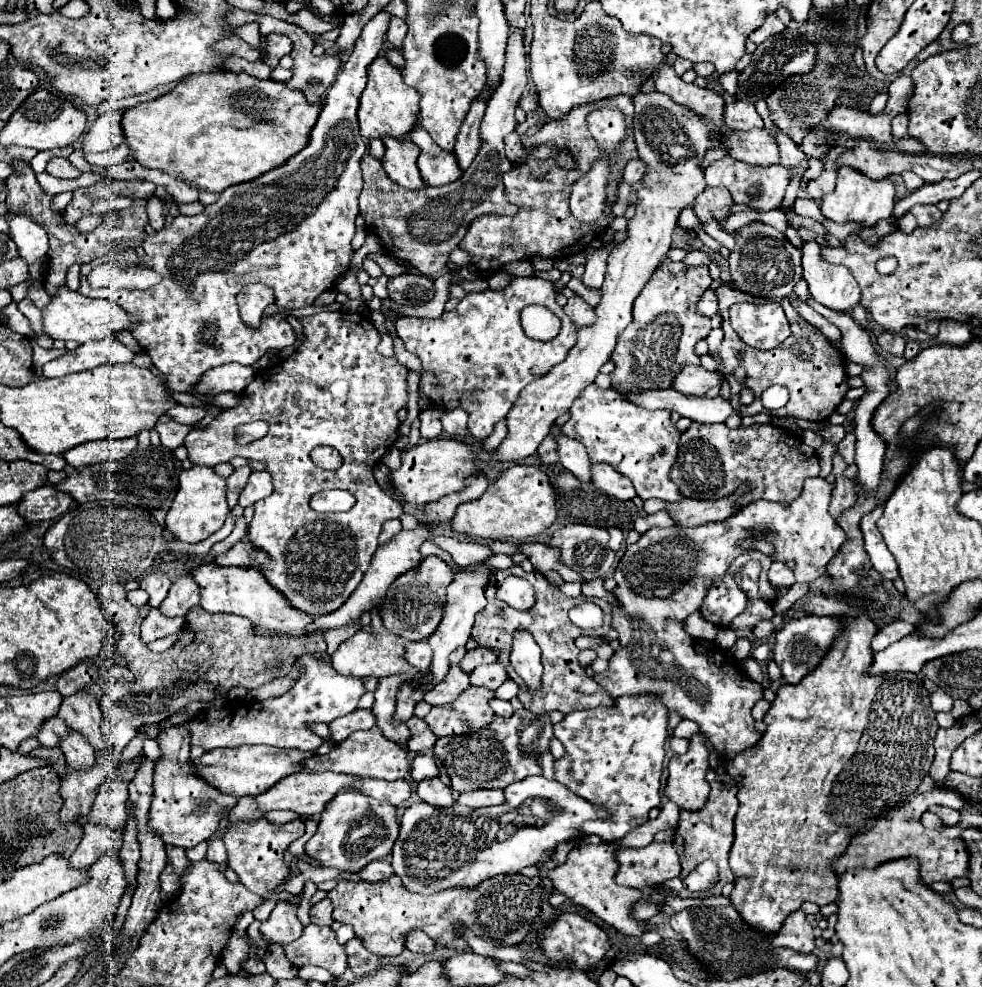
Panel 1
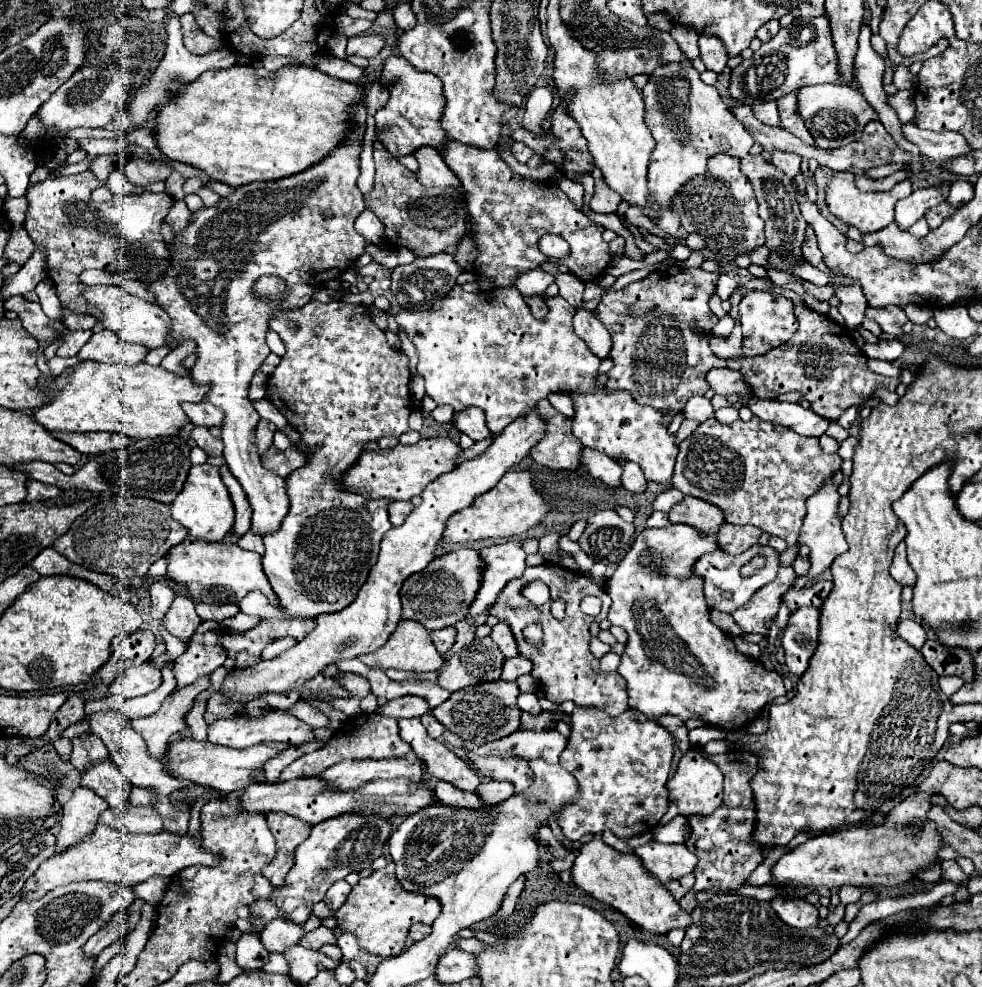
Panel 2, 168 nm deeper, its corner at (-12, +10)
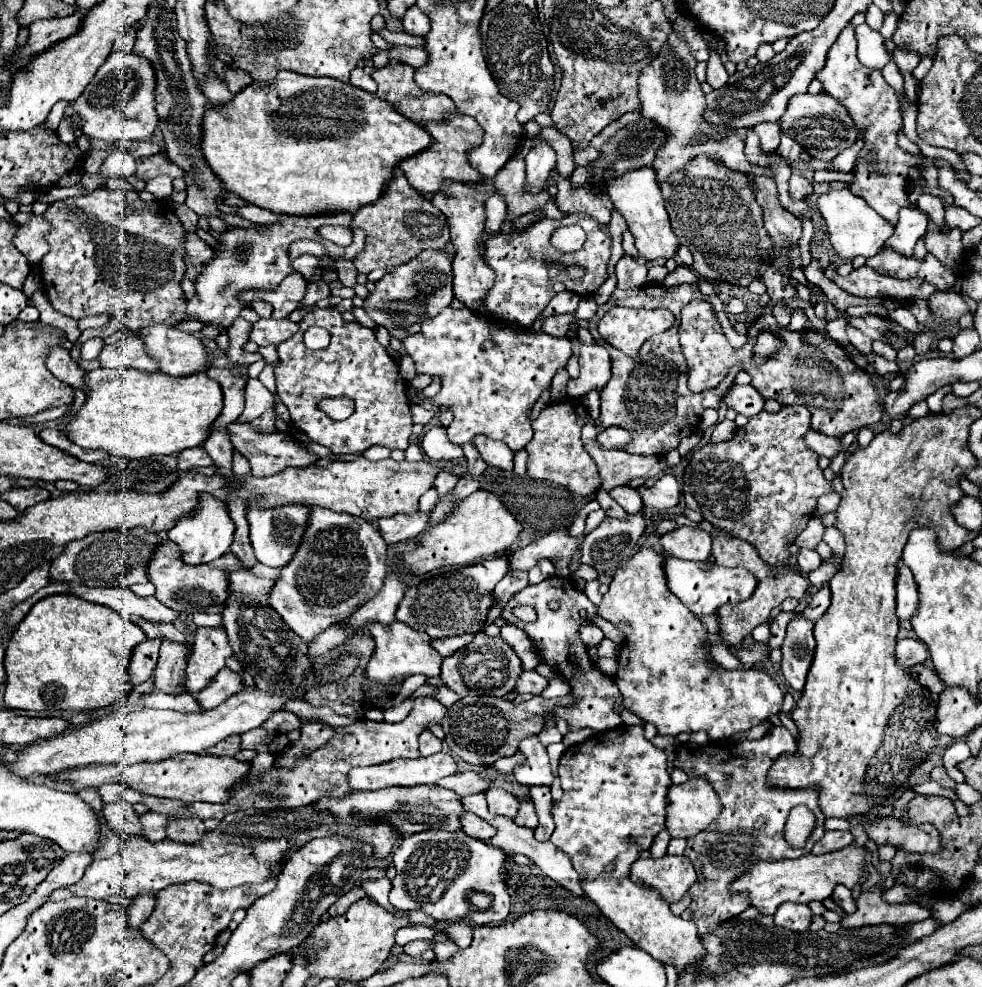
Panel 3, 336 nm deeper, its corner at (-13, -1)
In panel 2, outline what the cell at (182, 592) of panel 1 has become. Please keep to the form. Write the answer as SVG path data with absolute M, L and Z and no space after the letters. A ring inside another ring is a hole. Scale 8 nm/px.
M175 597L171 603L169 613L165 615L165 629L181 639L181 641L189 641L191 635L195 633L197 625L201 623L199 615L195 613L195 603L191 601L191 597Z

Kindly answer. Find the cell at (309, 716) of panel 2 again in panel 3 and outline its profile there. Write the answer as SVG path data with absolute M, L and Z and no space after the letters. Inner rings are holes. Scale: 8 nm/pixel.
M280 710L264 722L264 728L272 730L276 734L286 734L286 732L292 732L292 730L300 730L302 722L300 722L300 716L286 712L286 710Z

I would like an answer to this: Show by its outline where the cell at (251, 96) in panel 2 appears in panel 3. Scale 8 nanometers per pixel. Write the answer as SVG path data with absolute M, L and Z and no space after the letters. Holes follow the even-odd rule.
M294 72L290 78L274 78L270 82L252 82L246 88L242 88L240 92L232 94L232 100L210 106L202 120L200 150L204 152L204 160L208 160L208 166L216 172L216 176L220 176L220 182L224 184L224 188L228 188L228 192L240 196L242 200L246 200L250 204L256 204L270 212L276 212L276 214L306 216L306 214L314 214L314 212L356 212L358 208L376 202L378 200L376 196L382 194L384 184L392 178L392 170L398 166L398 162L428 148L430 142L432 142L432 138L424 132L424 128L420 124L404 118L402 114L396 112L396 108L392 104L380 100L378 96L374 96L362 88L356 88L352 84L334 80L334 78L312 78L312 76Z

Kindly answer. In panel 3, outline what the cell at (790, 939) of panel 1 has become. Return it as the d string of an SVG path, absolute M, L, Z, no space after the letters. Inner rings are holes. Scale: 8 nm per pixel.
M782 904L774 914L774 924L792 932L806 932L812 920L812 910L806 904Z

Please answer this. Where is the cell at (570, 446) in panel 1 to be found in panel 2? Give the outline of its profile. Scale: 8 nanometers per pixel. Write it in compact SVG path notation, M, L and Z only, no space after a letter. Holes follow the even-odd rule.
M585 447L583 455L581 455L581 463L585 463L589 467L589 473L595 479L603 481L605 485L609 485L609 487L619 487L621 485L623 469L611 457L607 457L603 453L595 453L593 449Z

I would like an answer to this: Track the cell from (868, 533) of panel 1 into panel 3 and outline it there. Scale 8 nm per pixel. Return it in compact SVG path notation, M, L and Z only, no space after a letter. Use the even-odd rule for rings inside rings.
M900 560L898 562L898 576L896 576L896 614L900 620L912 618L916 606L918 606L918 590L914 584L914 576L910 568Z

